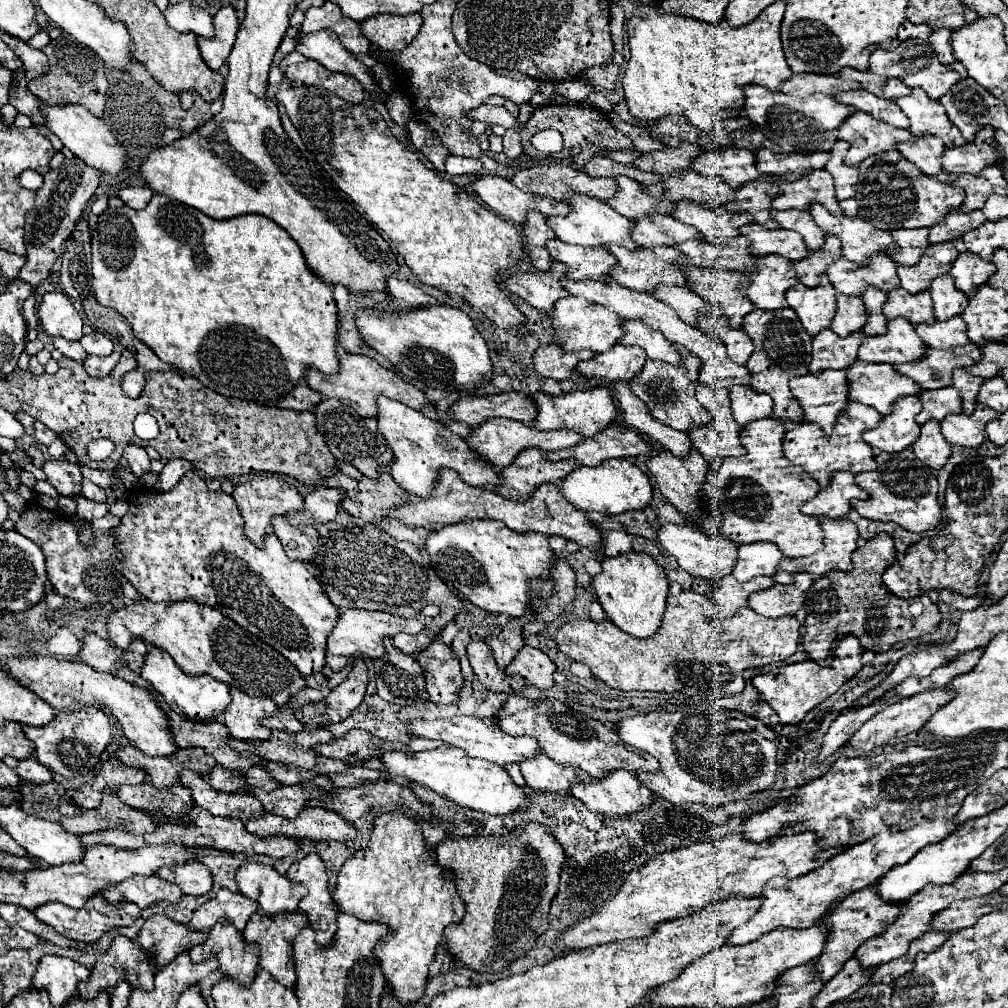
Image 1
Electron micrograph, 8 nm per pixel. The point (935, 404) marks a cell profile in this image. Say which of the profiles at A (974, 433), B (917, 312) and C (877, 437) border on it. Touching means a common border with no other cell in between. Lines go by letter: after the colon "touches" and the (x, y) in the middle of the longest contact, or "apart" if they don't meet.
A: touches (950, 414)
B: apart
C: touches (919, 411)

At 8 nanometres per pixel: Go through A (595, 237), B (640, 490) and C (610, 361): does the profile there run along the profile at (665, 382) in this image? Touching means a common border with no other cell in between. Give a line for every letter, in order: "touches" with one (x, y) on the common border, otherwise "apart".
A: apart
B: apart
C: touches (639, 371)

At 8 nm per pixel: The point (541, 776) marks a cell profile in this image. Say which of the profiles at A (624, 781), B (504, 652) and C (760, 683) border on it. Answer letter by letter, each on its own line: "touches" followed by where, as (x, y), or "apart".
A: touches (578, 782)
B: apart
C: apart

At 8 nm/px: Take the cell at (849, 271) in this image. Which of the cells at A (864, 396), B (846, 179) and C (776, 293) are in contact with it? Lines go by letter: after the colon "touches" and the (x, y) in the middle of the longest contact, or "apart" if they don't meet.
A: apart
B: apart
C: apart

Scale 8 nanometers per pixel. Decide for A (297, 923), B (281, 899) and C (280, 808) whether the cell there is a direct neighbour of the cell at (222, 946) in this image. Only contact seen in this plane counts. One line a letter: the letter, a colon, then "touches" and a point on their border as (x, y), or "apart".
A: touches (254, 945)
B: apart
C: apart

